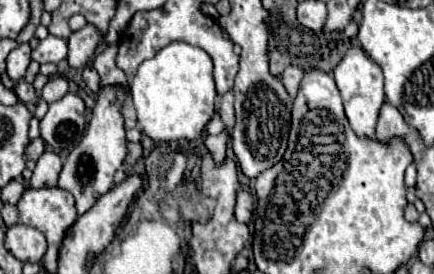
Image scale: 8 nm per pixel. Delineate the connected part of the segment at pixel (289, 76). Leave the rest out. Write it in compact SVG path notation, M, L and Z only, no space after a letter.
M291 65L291 67L287 67L287 69L283 71L281 81L283 81L283 85L285 85L285 89L289 91L289 95L291 95L291 97L295 97L295 95L297 95L303 75L305 75L305 71L303 71L303 69L299 69L299 67L293 67L293 65Z

